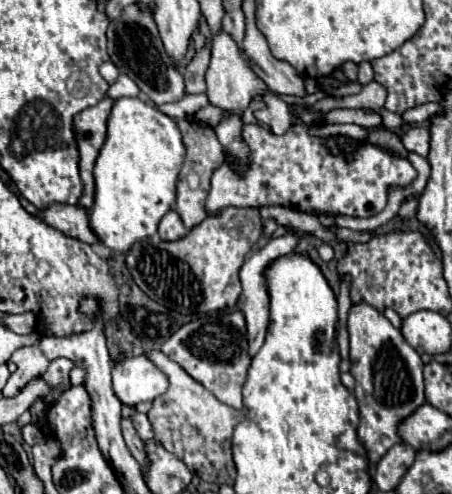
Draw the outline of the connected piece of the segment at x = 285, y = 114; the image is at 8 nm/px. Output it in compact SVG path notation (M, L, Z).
M264 95L264 103L266 103L266 109L254 111L256 119L260 123L268 123L272 133L276 133L276 135L286 133L290 129L290 125L292 125L292 117L290 117L288 105L282 99L274 97L274 95Z

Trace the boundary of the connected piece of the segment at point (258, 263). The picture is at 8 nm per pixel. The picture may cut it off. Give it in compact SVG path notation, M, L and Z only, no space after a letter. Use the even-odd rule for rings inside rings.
M284 235L284 237L276 237L272 239L266 247L262 247L258 253L254 253L252 257L248 257L240 269L240 282L242 286L242 293L239 298L241 311L246 317L246 329L248 329L248 355L254 357L258 353L258 349L264 343L264 335L268 329L268 321L270 321L270 297L268 297L268 289L266 289L266 281L264 281L264 269L278 257L288 255L296 249L300 237L294 235Z

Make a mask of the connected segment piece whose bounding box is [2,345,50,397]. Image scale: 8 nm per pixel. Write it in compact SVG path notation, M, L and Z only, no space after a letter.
M38 345L18 349L12 355L12 361L16 363L16 371L10 375L2 389L4 397L14 397L28 381L32 381L36 375L42 375L50 363Z

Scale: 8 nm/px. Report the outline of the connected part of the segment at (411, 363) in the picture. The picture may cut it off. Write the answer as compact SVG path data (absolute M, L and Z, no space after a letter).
M360 301L348 311L350 335L350 373L356 379L356 399L360 405L358 439L366 449L368 465L374 467L378 459L396 443L400 443L398 423L424 403L424 379L420 355L402 339L402 333L372 305Z

